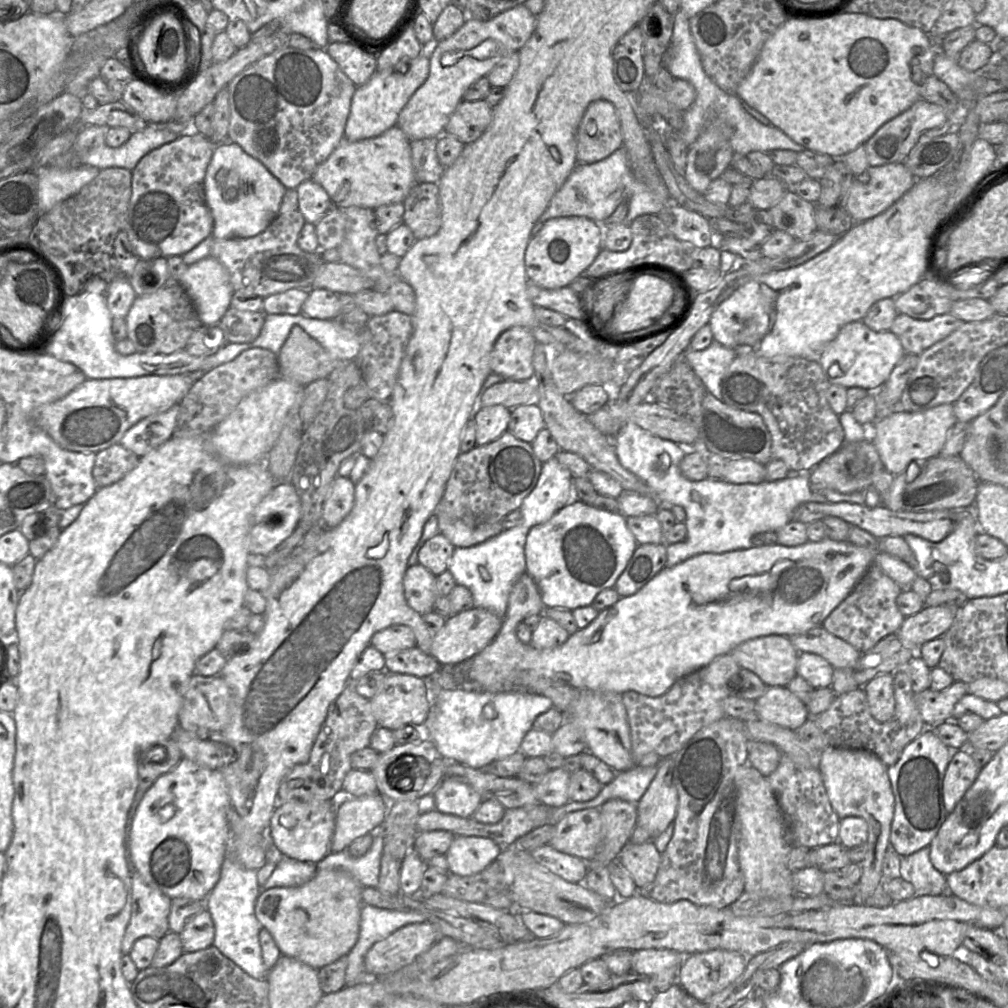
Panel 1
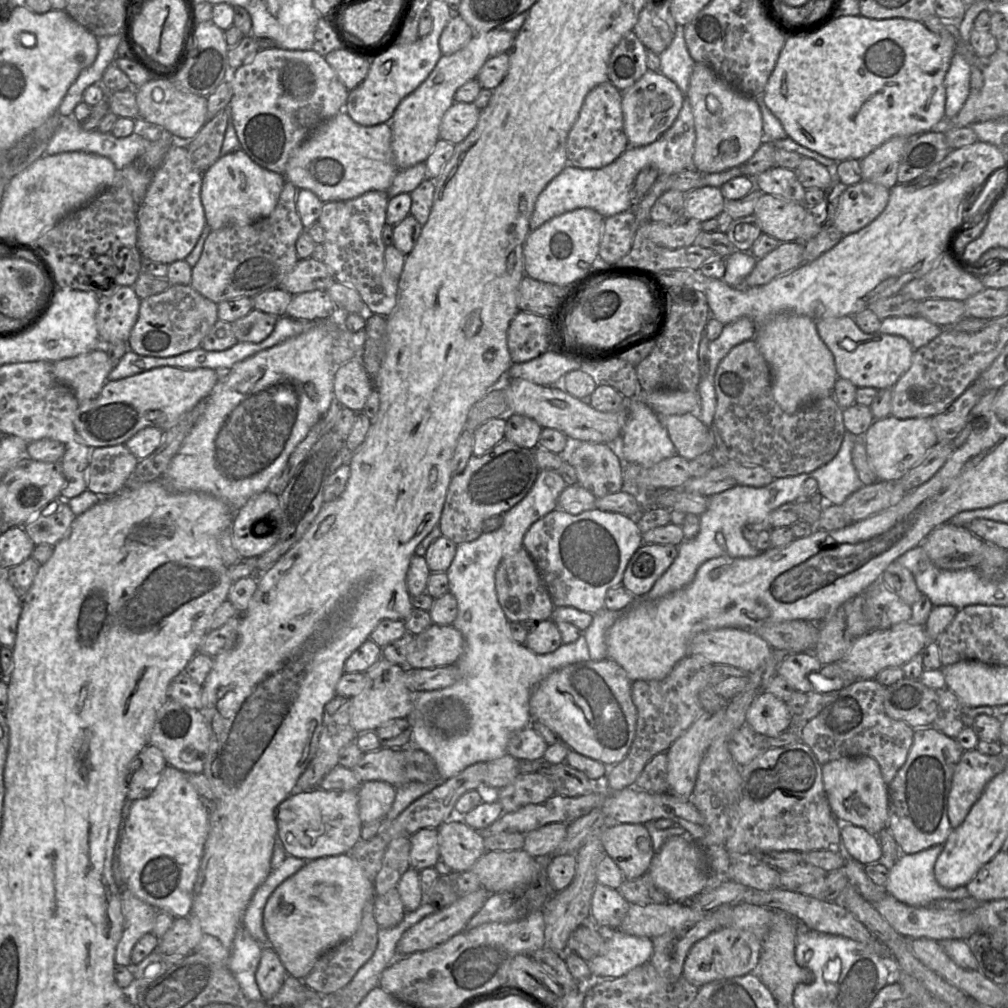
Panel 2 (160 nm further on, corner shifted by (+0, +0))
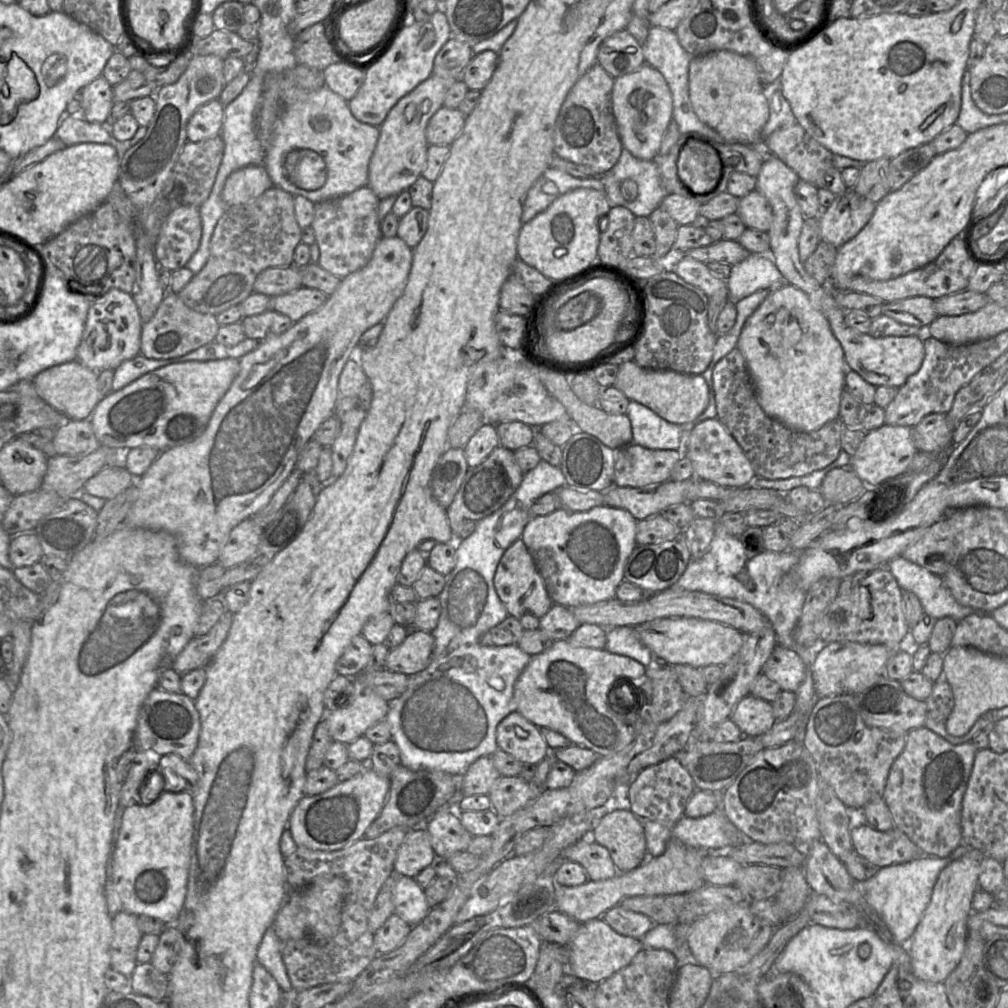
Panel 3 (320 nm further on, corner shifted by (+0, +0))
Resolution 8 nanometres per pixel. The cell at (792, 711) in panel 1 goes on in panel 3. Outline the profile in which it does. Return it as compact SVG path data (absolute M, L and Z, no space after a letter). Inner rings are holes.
M748 694L736 704L731 719L744 736L749 737L759 737L772 729L777 722L772 703L752 694Z

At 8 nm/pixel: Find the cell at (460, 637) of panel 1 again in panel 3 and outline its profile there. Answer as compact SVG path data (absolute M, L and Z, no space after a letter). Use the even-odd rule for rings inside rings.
M410 629L404 641L389 650L385 669L408 676L423 671L430 663L433 649L434 638L430 632Z

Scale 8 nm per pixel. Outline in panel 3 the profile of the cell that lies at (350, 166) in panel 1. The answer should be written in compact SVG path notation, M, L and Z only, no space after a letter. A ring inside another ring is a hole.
M326 85L314 91L289 88L283 92L283 110L280 111L273 140L266 151L264 165L275 186L317 204L367 186L369 162L379 135L379 127L358 121L352 115L348 101Z

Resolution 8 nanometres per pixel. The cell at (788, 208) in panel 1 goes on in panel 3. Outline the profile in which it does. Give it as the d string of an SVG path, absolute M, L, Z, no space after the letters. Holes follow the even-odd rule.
M757 190L742 197L736 212L746 228L768 232L772 225L773 214L767 199Z

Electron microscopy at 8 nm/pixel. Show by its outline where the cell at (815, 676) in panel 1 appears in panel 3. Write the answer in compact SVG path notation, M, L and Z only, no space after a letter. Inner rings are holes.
M776 645L761 673L776 682L782 690L795 692L805 678L805 665L795 651Z

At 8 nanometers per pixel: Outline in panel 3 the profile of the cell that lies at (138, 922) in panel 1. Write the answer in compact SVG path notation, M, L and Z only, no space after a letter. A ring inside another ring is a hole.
M119 911L112 919L113 937L110 946L111 968L131 977L138 961L137 950L144 934L137 915Z

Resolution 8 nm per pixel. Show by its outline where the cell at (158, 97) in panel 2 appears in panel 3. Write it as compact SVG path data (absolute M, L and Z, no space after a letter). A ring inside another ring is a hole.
M219 98L199 107L188 122L188 140L199 142L220 135L223 128L224 107Z

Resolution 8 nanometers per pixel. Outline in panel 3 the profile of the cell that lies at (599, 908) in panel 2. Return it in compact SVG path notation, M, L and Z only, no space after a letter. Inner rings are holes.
M621 905L609 909L602 918L619 934L637 939L642 939L655 924L648 916L627 910Z

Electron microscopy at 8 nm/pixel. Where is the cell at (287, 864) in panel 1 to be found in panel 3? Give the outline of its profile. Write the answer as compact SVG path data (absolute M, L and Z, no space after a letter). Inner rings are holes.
M270 926L265 931L257 950L257 962L274 977L283 992L294 991L281 953L281 940Z

